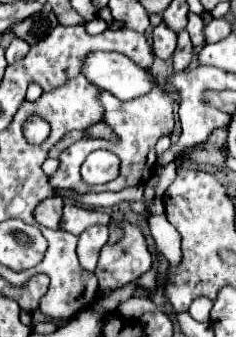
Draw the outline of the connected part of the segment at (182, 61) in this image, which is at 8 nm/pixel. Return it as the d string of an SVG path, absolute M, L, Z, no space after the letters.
M182 30L178 34L178 46L176 46L176 52L172 56L174 60L174 70L180 72L180 70L186 70L188 64L192 62L192 56L194 56L194 46L192 46L192 40L188 36L186 30Z

